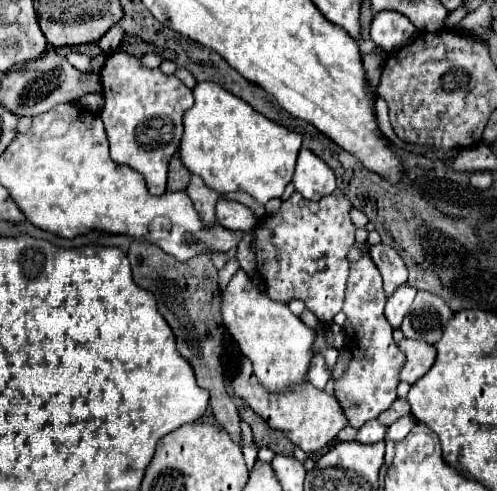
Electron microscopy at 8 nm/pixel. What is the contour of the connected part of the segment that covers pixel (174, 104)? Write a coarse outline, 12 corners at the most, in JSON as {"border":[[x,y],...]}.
{"border":[[124,51],[100,71],[112,161],[166,191],[182,115],[178,77]]}

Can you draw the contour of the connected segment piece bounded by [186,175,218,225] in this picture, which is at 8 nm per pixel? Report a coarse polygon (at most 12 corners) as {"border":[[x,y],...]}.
{"border":[[190,175],[186,193],[206,225],[216,221],[218,193]]}

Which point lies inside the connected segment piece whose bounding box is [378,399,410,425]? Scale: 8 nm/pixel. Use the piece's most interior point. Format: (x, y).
(400, 407)

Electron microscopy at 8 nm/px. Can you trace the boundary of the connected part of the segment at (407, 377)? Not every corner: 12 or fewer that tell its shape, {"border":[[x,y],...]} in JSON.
{"border":[[404,337],[400,381],[416,383],[436,361],[426,341]]}

